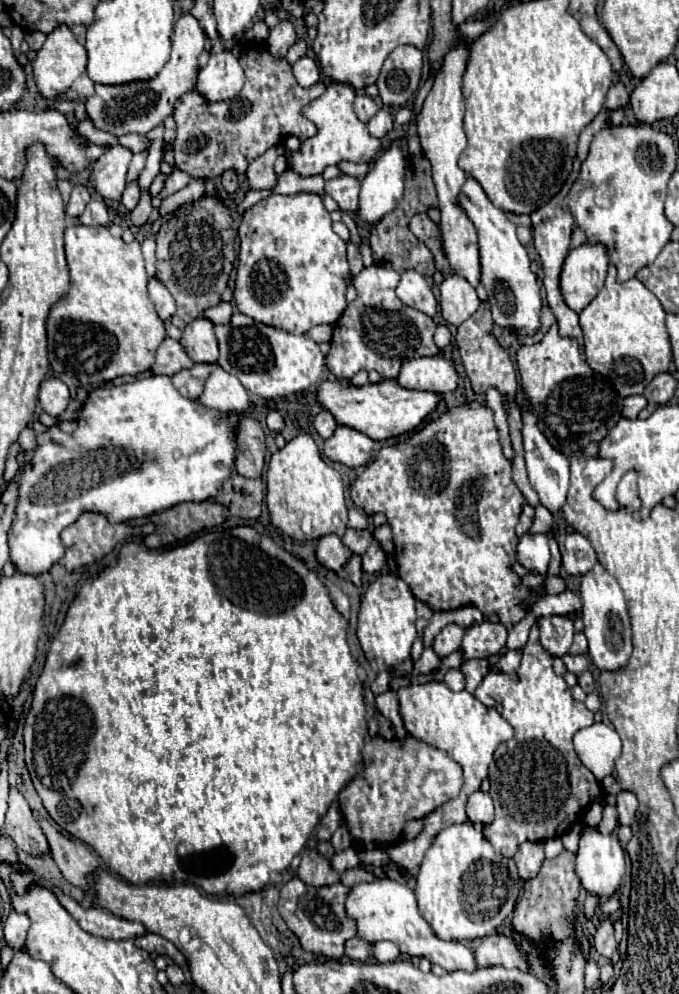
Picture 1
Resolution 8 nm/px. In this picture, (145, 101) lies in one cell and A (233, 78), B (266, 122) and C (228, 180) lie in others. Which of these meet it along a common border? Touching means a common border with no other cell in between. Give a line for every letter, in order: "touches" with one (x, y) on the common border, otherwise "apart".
A: touches (197, 79)
B: touches (180, 98)
C: apart

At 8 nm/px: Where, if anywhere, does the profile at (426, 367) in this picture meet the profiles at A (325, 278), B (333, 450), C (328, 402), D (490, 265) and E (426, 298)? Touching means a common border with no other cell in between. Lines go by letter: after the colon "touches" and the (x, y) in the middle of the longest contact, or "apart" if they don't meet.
A: apart
B: apart
C: touches (416, 389)
D: apart
E: apart

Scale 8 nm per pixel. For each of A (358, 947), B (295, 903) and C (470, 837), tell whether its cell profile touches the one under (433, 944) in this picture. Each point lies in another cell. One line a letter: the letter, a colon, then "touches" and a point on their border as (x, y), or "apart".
A: touches (364, 940)
B: touches (347, 916)
C: touches (430, 926)

